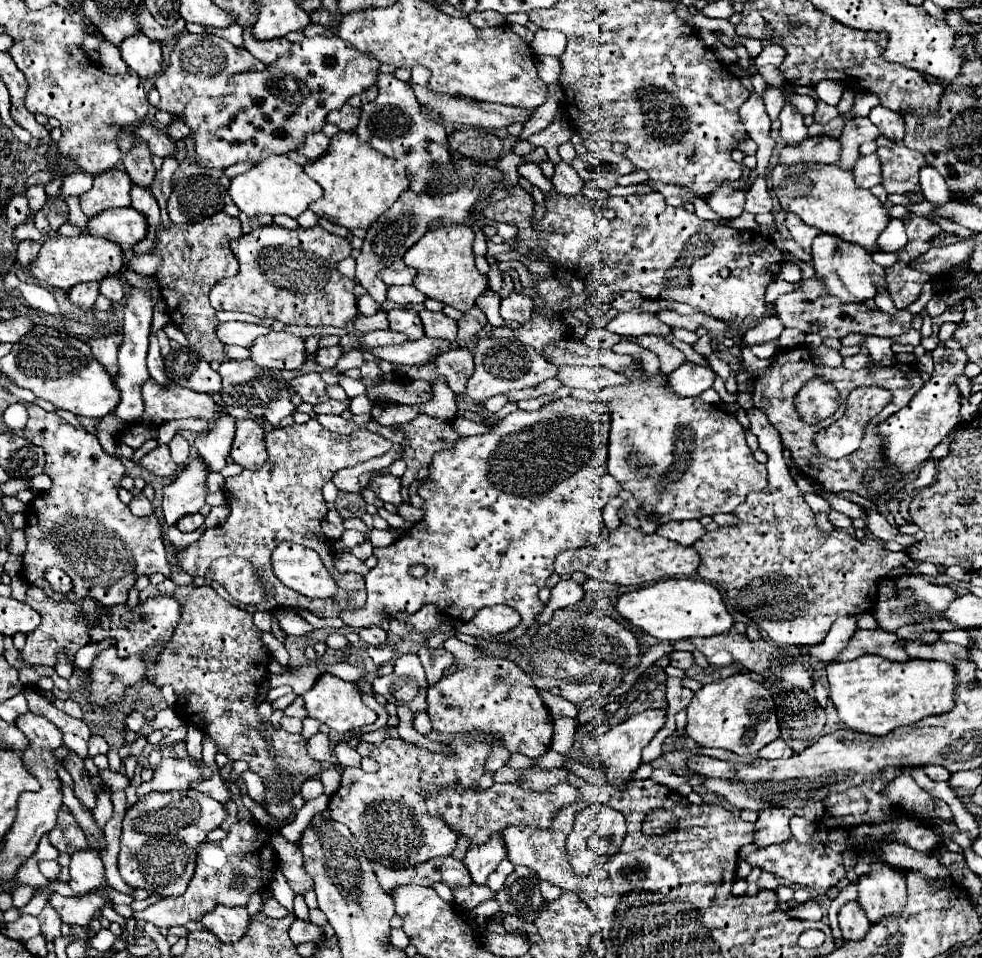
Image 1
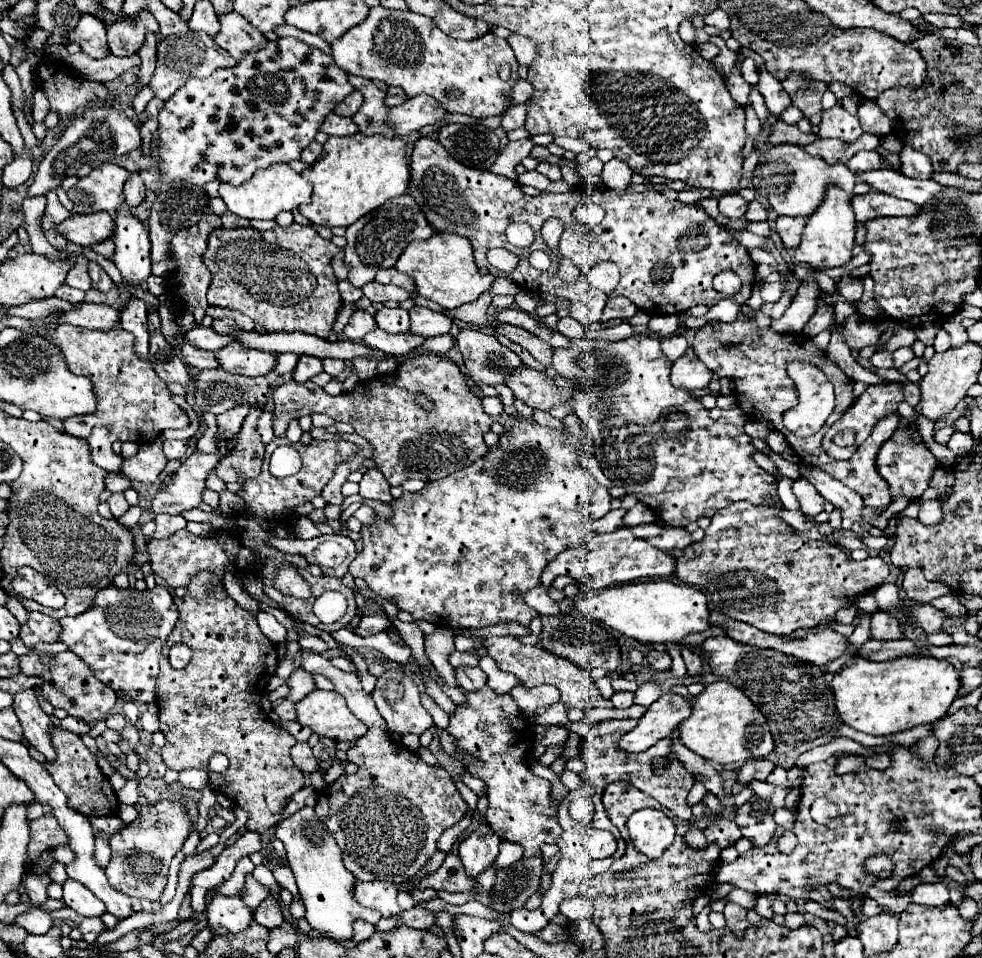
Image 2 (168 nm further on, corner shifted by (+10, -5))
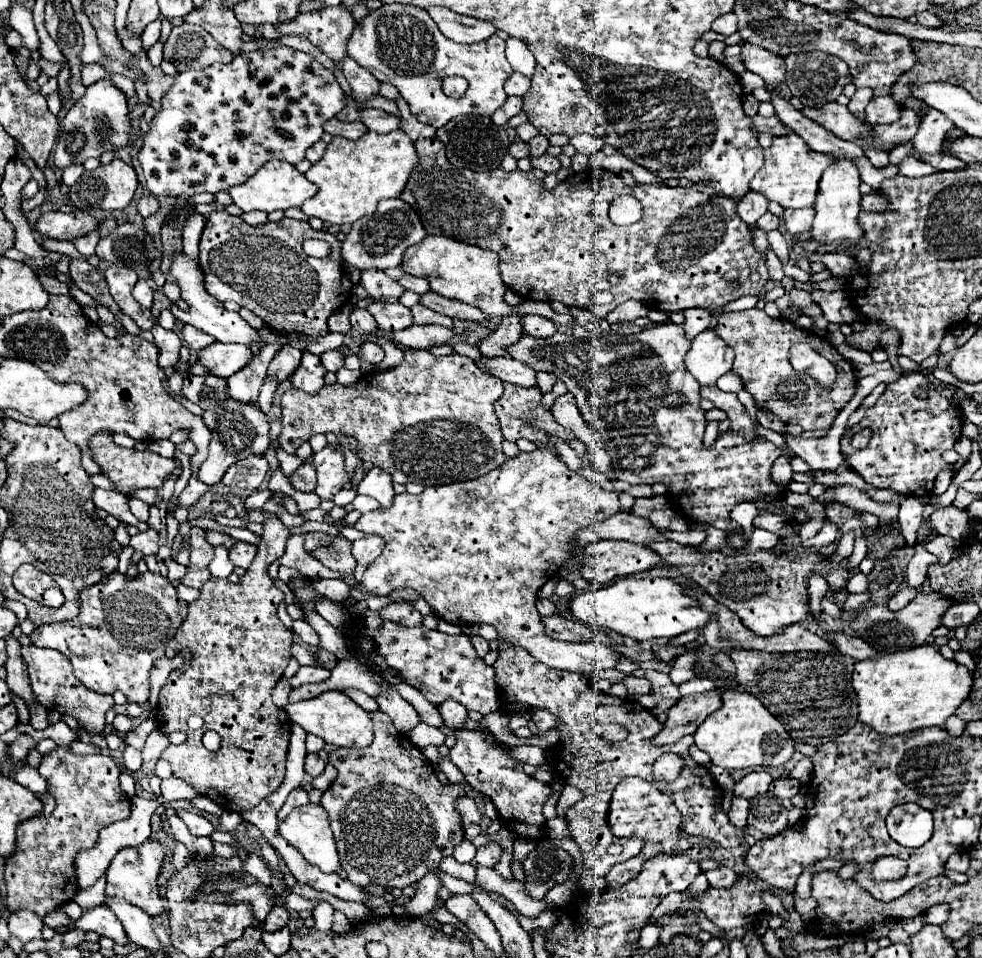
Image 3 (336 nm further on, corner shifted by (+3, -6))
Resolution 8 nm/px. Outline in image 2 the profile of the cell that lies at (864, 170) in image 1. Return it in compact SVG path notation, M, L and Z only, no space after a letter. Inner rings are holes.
M857 152L849 162L847 162L847 168L857 172L865 172L865 170L877 170L883 166L883 158L879 156L879 152Z

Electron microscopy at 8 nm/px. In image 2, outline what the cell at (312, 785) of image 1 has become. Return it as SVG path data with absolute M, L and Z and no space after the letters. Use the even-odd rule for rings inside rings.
M305 806L297 810L293 816L289 816L287 820L283 820L275 830L275 838L279 838L285 844L289 866L297 880L301 900L307 908L305 920L311 924L311 928L319 930L321 934L329 932L335 940L351 940L353 922L357 918L363 918L365 922L371 924L377 924L381 920L381 912L355 904L355 898L351 894L351 888L355 886L355 878L351 876L351 872L343 868L339 846L335 844L331 832L327 832L327 826L315 814L313 808Z

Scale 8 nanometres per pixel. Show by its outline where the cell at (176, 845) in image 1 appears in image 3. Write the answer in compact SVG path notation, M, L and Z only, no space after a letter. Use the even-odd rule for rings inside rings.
M148 839L146 843L138 847L124 847L118 851L118 855L112 859L108 871L106 871L106 895L122 897L128 903L144 909L148 915L162 915L164 913L164 901L158 893L158 877L164 863L164 857L168 855L168 849L164 843Z

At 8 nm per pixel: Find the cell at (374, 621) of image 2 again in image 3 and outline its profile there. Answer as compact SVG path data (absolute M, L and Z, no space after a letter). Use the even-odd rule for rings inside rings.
M406 601L402 603L390 603L384 609L378 611L378 615L386 621L394 621L398 625L406 625L406 627L418 627L422 625L422 615Z

